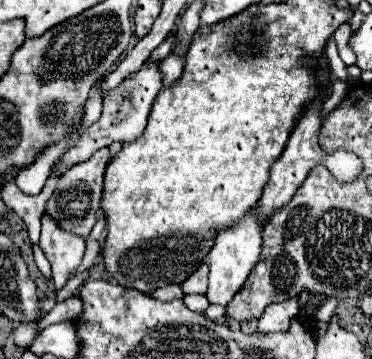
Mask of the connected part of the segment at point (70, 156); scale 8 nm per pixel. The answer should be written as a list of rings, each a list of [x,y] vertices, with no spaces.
[[[142,66],[138,72],[130,74],[128,78],[124,78],[124,82],[114,88],[108,90],[104,94],[104,102],[102,102],[102,114],[100,118],[80,136],[78,144],[68,148],[56,162],[54,166],[60,166],[60,170],[68,170],[78,162],[88,160],[96,150],[110,146],[112,142],[134,142],[146,128],[146,120],[150,114],[150,108],[158,96],[158,92],[162,90],[162,72],[160,66]]]

